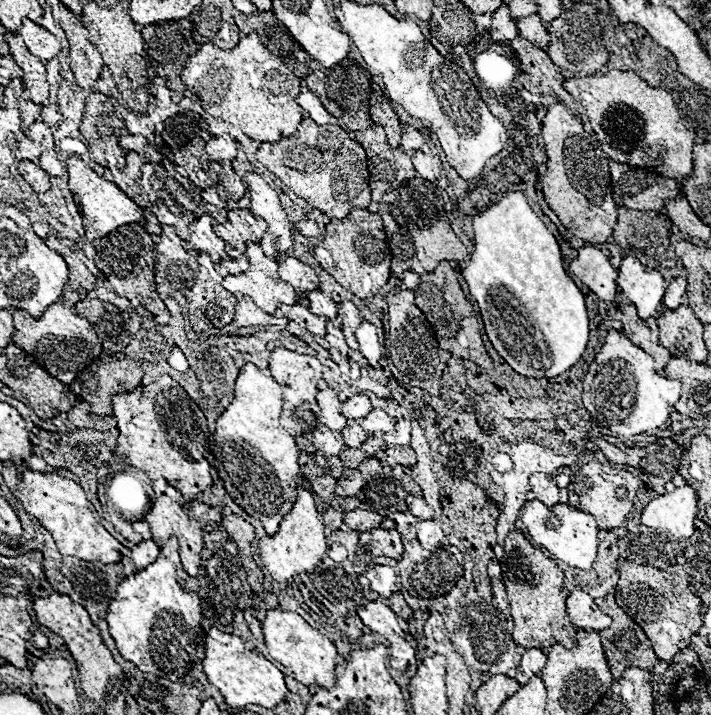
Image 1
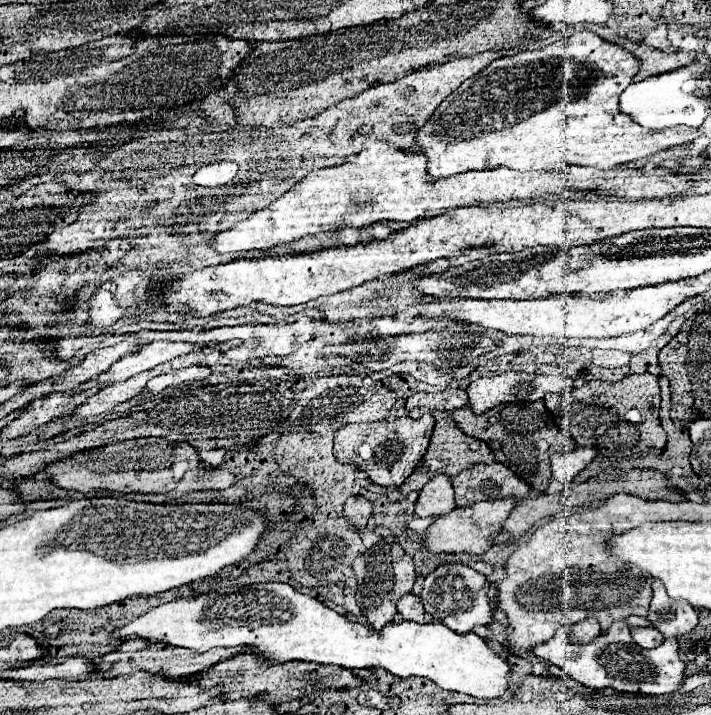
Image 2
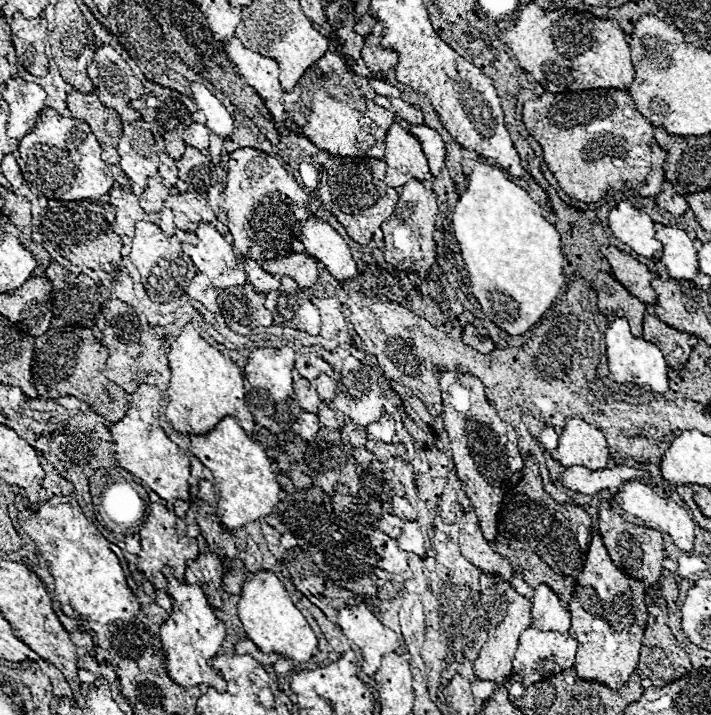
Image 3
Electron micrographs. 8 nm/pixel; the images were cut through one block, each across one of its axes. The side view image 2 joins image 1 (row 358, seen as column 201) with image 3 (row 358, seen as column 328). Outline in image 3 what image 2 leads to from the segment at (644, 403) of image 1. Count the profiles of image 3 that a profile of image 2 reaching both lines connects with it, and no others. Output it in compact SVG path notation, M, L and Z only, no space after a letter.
M614 318L608 326L608 330L604 332L604 340L606 340L606 354L608 354L608 366L610 366L610 374L614 376L616 382L632 382L638 386L648 386L652 392L660 392L666 394L668 388L668 364L664 360L664 354L660 352L660 348L648 340L642 338L634 338L630 334L630 326L626 318Z

